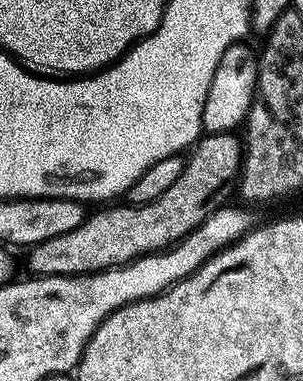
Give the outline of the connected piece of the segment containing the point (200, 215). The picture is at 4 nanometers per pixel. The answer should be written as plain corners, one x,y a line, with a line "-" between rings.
232,132
205,135
196,142
188,157
189,162
178,175
177,182
150,205
145,205
142,209
102,208
105,209
102,213
97,213
94,217
93,214
86,216
77,230
34,248
28,254
30,274
39,277
79,277
106,273
108,269
120,269
140,257
161,253
164,249
185,241
187,235
194,233
213,213
218,204
216,193
240,178
243,141

